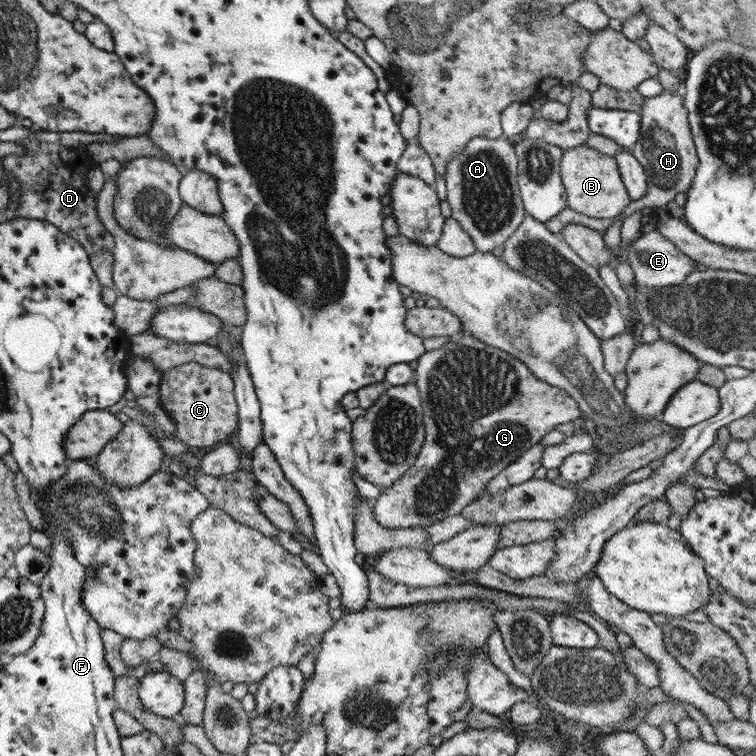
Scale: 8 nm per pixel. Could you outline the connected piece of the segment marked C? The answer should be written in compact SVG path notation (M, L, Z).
M191 361L161 374L161 407L173 420L177 437L191 448L204 449L225 442L238 427L238 407L231 374Z

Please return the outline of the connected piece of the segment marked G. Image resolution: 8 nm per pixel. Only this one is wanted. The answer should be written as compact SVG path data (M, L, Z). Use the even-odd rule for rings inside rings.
M465 336L458 342L447 342L438 350L426 351L425 354L422 354L418 360L414 380L416 381L415 385L419 388L421 396L426 437L424 438L424 445L422 445L420 449L420 454L417 456L416 462L405 472L405 475L392 486L381 488L380 496L372 504L374 518L377 519L380 526L388 529L411 529L430 526L435 522L444 520L447 516L460 515L466 505L480 496L485 484L491 478L494 478L499 472L502 472L509 464L512 464L523 452L526 452L534 445L540 444L542 439L554 429L555 426L571 421L579 422L579 417L582 415L579 404L565 390L552 386L532 376L532 372L530 372L520 360L507 354L504 350L490 346L472 336Z

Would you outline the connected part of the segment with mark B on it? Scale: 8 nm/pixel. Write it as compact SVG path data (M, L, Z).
M589 146L564 149L560 174L567 194L567 206L586 214L590 218L621 217L631 198L621 179L617 160L613 156L602 154Z

